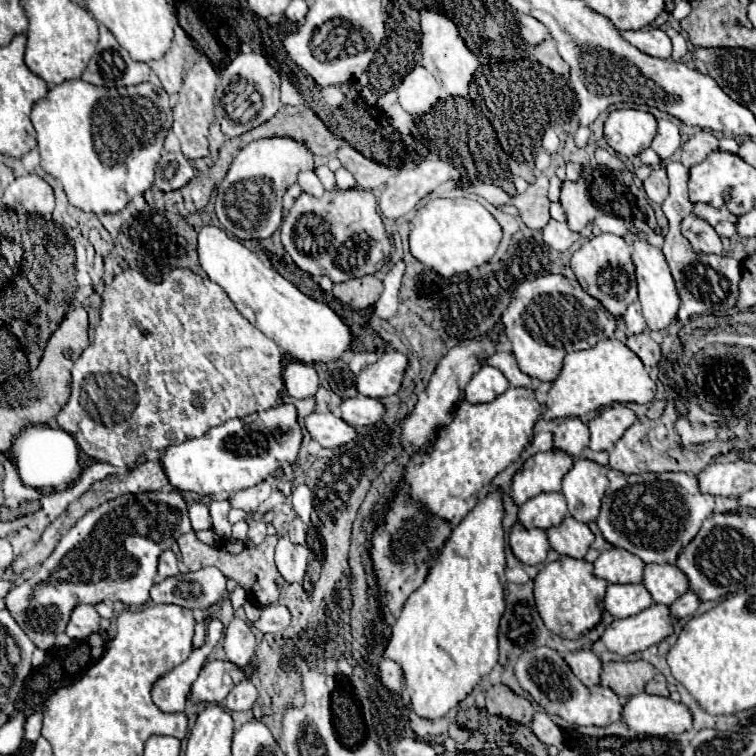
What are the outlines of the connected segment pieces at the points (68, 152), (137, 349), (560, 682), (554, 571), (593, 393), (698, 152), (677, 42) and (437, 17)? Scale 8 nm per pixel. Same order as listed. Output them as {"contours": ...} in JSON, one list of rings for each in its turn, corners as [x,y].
{"contours":[[[[77,79],[51,87],[47,97],[35,103],[31,121],[37,131],[43,171],[63,183],[65,195],[73,207],[105,215],[123,211],[133,197],[143,195],[153,185],[153,159],[157,165],[163,141],[173,125],[173,115],[167,91],[155,83],[141,83],[125,89],[97,89]]],[[[127,269],[121,275],[117,275],[111,285],[105,287],[101,297],[103,297],[101,321],[95,327],[93,343],[75,361],[75,365],[71,369],[71,375],[73,375],[71,397],[69,397],[67,405],[61,409],[61,413],[57,415],[57,425],[61,429],[65,429],[77,441],[77,445],[83,449],[83,453],[87,453],[91,459],[111,463],[115,467],[129,467],[137,461],[139,455],[145,455],[151,449],[163,451],[165,447],[183,443],[185,439],[201,437],[211,427],[223,425],[225,421],[229,421],[233,417],[245,417],[245,415],[251,415],[251,413],[259,413],[259,411],[271,409],[273,405],[279,403],[279,391],[283,391],[283,363],[281,363],[283,355],[281,355],[281,349],[277,347],[277,343],[273,339],[265,337],[257,327],[253,327],[237,311],[237,307],[227,297],[227,293],[219,285],[215,285],[213,281],[195,275],[191,269],[173,269],[173,273],[169,273],[169,277],[165,281],[151,283],[149,279],[141,277],[141,273]]],[[[537,647],[519,655],[515,663],[515,679],[525,693],[531,695],[549,715],[557,715],[573,725],[597,725],[605,727],[621,719],[621,699],[601,685],[585,687],[569,669],[565,659],[551,647]]],[[[561,557],[553,563],[547,563],[537,573],[537,577],[535,577],[535,605],[537,605],[537,611],[549,631],[553,631],[555,635],[559,635],[563,639],[577,639],[579,635],[589,633],[601,621],[601,613],[603,613],[601,601],[605,597],[605,589],[607,589],[607,581],[593,575],[591,563],[587,563],[583,559],[573,559],[573,557]]],[[[605,339],[587,351],[569,353],[563,361],[563,371],[549,389],[543,419],[581,417],[609,403],[639,403],[647,405],[655,399],[657,385],[645,371],[641,359],[621,341]]],[[[697,131],[681,151],[681,163],[685,167],[693,167],[701,163],[709,153],[719,149],[719,139],[711,131]]],[[[677,33],[671,41],[673,41],[673,55],[671,55],[671,59],[679,61],[679,59],[687,53],[687,41],[685,41],[683,35],[679,35],[679,33]]],[[[439,5],[439,7],[421,9],[419,23],[421,23],[421,61],[416,65],[421,65],[429,73],[433,73],[435,83],[441,85],[441,99],[467,97],[469,83],[473,79],[473,73],[479,67],[479,61],[465,45],[455,21],[451,17],[447,17],[445,9]]]]}

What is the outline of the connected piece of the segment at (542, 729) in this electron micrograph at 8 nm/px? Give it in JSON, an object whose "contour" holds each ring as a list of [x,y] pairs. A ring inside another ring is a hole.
{"contour":[[[537,711],[535,719],[531,723],[533,733],[539,737],[541,743],[545,745],[557,745],[563,747],[563,733],[561,729],[551,721],[551,717],[545,711]]]}

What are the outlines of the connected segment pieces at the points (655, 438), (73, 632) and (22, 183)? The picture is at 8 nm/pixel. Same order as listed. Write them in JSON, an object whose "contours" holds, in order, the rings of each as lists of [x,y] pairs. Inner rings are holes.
{"contours":[[[[671,403],[663,417],[651,421],[635,421],[625,435],[617,441],[617,445],[609,451],[609,467],[617,469],[625,475],[629,473],[647,473],[647,471],[685,471],[685,473],[699,473],[707,463],[711,463],[711,457],[715,455],[715,441],[713,443],[703,443],[703,445],[691,445],[691,447],[681,447],[679,445],[679,435],[671,435],[675,429],[675,421],[679,417],[679,411]]],[[[77,605],[73,617],[67,625],[67,635],[71,639],[87,639],[91,633],[99,631],[99,613],[91,605]]],[[[33,173],[33,175],[15,179],[15,183],[5,191],[2,203],[13,211],[47,215],[53,211],[55,195],[53,195],[53,189],[49,187],[49,183]],[[8,193],[11,193],[13,197],[7,196]]]]}

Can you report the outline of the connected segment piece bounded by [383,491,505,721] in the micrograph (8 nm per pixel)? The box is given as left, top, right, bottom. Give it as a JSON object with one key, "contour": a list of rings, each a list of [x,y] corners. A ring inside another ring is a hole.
{"contour":[[[499,491],[479,499],[471,513],[453,527],[453,533],[447,545],[439,551],[425,585],[409,595],[391,627],[391,639],[383,651],[383,659],[399,663],[405,687],[411,691],[411,705],[423,719],[443,719],[497,663],[497,627],[501,613],[505,611],[505,535],[501,519],[503,505]]]}

